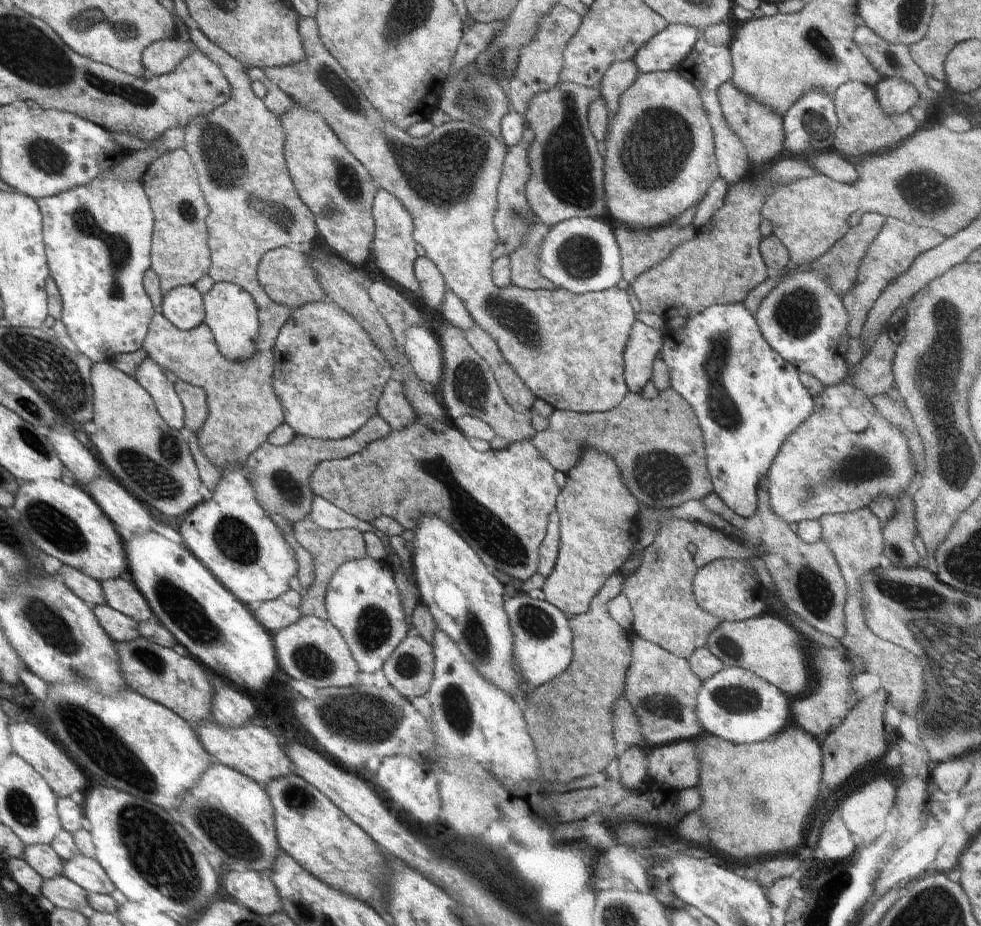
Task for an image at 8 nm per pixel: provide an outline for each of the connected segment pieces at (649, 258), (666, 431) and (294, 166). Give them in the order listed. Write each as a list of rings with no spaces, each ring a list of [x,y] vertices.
[[[613,223],[612,226],[620,250],[623,279],[630,285],[644,270],[664,262],[680,242],[688,242],[698,236],[698,230],[693,224],[680,228],[676,223],[672,223],[660,228],[650,228],[650,230],[628,230],[620,224]]]
[[[670,387],[654,399],[628,392],[619,406],[604,413],[579,414],[555,409],[548,422],[548,428],[536,432],[530,442],[555,471],[568,473],[578,464],[582,448],[592,446],[616,462],[624,486],[643,506],[672,509],[713,493],[696,416],[684,398]]]
[[[290,97],[290,100],[292,102],[290,102],[286,114],[278,116],[278,120],[280,120],[286,136],[284,157],[296,193],[314,214],[317,232],[324,238],[324,242],[346,263],[350,263],[354,268],[362,268],[371,254],[372,240],[375,236],[372,206],[377,187],[368,170],[346,150],[344,144],[334,134],[334,130],[324,120],[324,116],[318,112],[306,110],[294,98]]]

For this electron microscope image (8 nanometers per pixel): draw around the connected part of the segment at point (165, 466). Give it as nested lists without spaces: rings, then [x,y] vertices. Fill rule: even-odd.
[[[100,362],[93,363],[91,367],[91,378],[90,383],[93,389],[93,420],[97,431],[92,435],[92,443],[96,446],[97,450],[100,451],[100,460],[102,461],[103,468],[109,470],[109,473],[119,482],[119,484],[130,494],[134,496],[142,504],[148,504],[156,508],[165,514],[166,516],[182,516],[193,510],[198,504],[202,502],[207,502],[212,499],[212,491],[208,490],[206,486],[201,482],[198,468],[194,464],[194,460],[191,456],[191,451],[189,450],[188,444],[184,441],[184,438],[180,435],[178,430],[174,430],[162,420],[156,406],[154,405],[154,400],[150,397],[150,394],[142,388],[133,377],[127,376],[124,372],[121,372],[112,364],[112,362]]]

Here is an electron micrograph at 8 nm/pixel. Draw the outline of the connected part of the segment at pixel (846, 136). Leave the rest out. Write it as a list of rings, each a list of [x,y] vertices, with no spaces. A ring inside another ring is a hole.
[[[848,80],[834,92],[835,112],[838,118],[838,128],[834,134],[833,149],[846,156],[854,158],[866,154],[878,153],[893,148],[912,136],[920,128],[919,122],[914,120],[908,112],[904,114],[886,114],[884,108],[878,104],[875,88],[866,86],[862,82]]]

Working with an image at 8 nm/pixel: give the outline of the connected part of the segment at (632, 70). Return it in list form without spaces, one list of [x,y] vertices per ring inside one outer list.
[[[620,60],[620,62],[612,62],[612,65],[602,78],[600,93],[604,102],[606,102],[607,118],[612,119],[618,110],[618,102],[620,102],[620,94],[624,90],[628,90],[639,76],[634,60]]]

